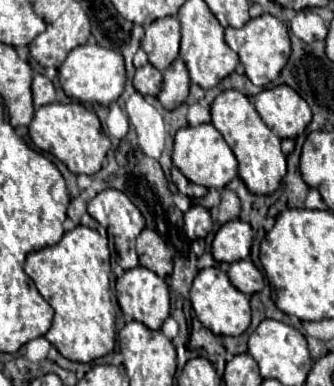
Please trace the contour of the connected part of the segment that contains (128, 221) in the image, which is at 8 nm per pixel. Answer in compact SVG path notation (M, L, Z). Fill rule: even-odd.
M104 190L92 198L88 213L106 228L109 238L114 240L116 262L124 270L136 268L138 256L134 244L136 236L144 230L144 216L130 198L118 190Z

